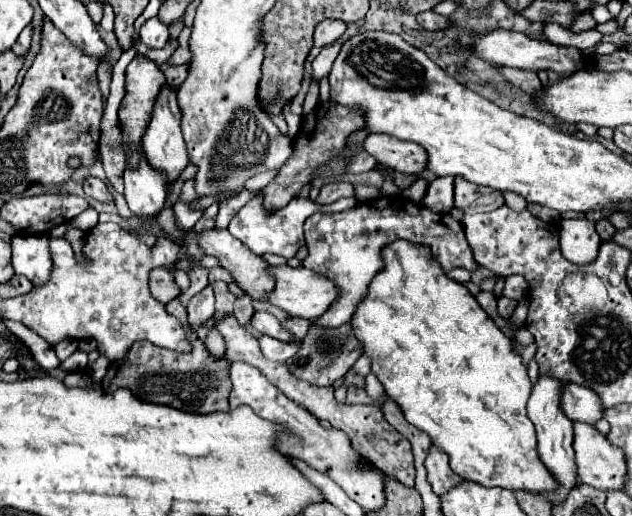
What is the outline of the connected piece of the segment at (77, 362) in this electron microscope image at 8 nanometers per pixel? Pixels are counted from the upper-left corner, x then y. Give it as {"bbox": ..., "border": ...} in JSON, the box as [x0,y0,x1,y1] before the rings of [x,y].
{"bbox":[60,350,88,371],"border":[[[77,350],[75,351],[69,358],[67,358],[64,362],[60,364],[60,367],[67,371],[79,371],[85,370],[88,365],[88,354]]]}

